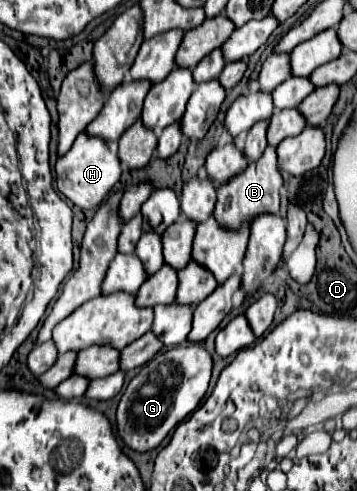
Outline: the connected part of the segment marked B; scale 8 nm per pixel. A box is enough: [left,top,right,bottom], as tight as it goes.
[213,147,283,231]

